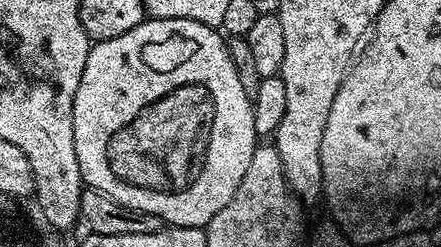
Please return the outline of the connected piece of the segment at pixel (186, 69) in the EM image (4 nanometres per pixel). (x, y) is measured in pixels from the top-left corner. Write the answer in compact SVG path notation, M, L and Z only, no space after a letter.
M153 17L133 27L133 31L125 31L125 35L117 35L117 39L94 42L85 59L85 71L81 71L73 99L73 143L77 147L77 163L81 167L84 186L101 191L130 209L157 215L168 226L205 227L209 219L213 219L213 215L221 211L221 207L225 207L225 203L229 203L235 194L257 144L253 98L245 95L245 87L241 87L241 79L237 79L237 67L233 67L224 34L214 25L197 23L193 19Z

